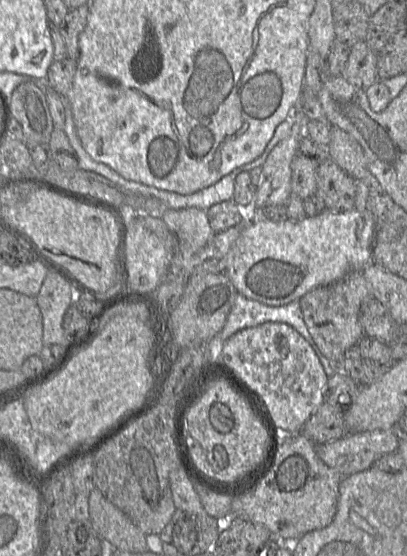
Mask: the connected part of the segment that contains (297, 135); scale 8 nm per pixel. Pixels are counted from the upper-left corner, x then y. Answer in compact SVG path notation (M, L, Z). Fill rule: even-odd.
M293 120L290 133L276 144L262 165L262 175L252 205L266 207L284 205L291 191L291 162L298 154L299 141L304 134L304 123Z

